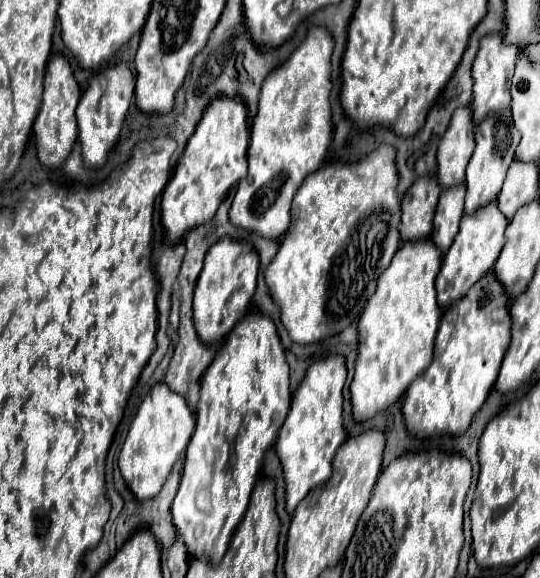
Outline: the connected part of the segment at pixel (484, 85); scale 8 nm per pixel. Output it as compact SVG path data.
M502 32L486 36L486 40L482 40L478 56L472 64L472 80L474 80L472 118L474 118L476 124L480 124L486 116L490 116L498 110L506 110L510 106L510 80L512 80L512 74L514 74L518 54L520 54L518 46L510 46L510 48L504 46Z

